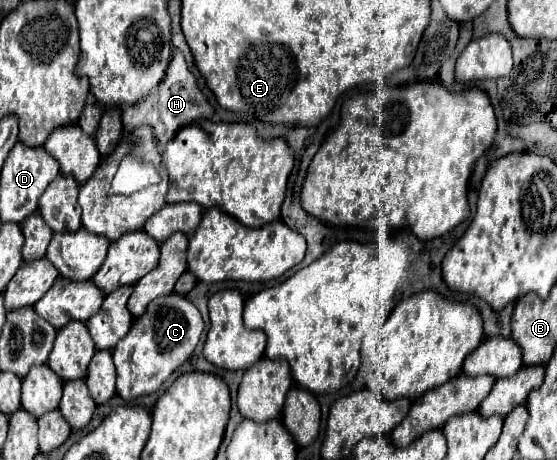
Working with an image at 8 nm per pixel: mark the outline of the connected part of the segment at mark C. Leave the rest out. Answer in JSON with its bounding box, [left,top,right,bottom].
[112,293,204,401]

